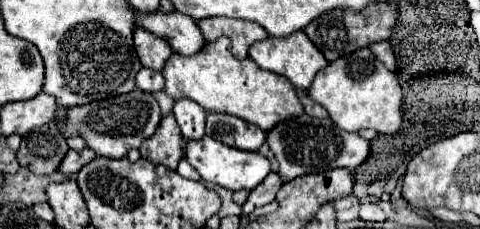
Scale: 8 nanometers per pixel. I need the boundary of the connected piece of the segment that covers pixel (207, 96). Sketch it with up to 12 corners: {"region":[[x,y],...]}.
{"region":[[227,38],[163,66],[165,92],[265,132],[303,114],[295,86]]}

